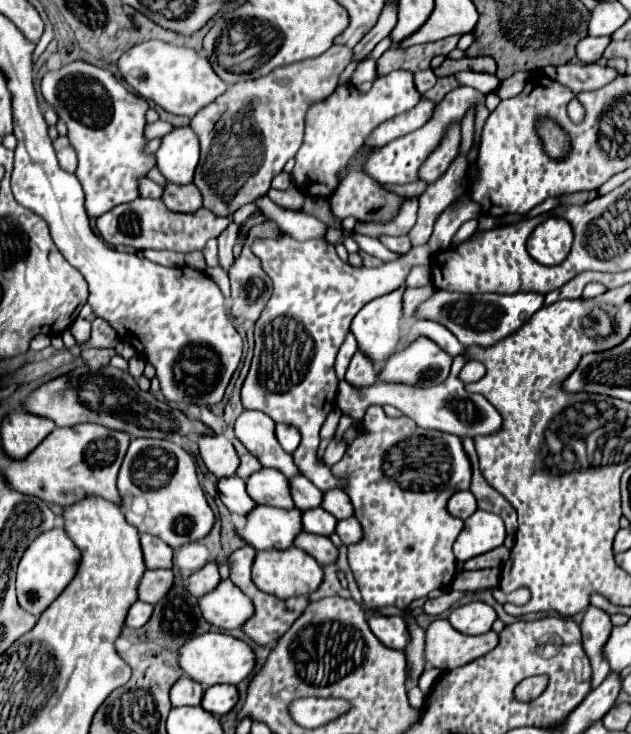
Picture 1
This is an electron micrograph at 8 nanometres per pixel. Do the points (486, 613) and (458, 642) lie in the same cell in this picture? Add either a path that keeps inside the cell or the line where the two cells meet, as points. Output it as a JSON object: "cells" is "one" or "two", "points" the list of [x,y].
{"cells":"two","points":[[446,616],[449,623],[457,631],[465,635],[477,636],[492,630]]}

